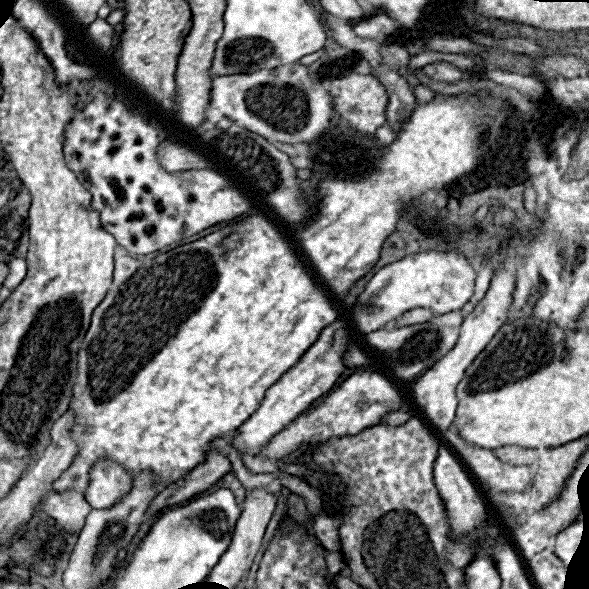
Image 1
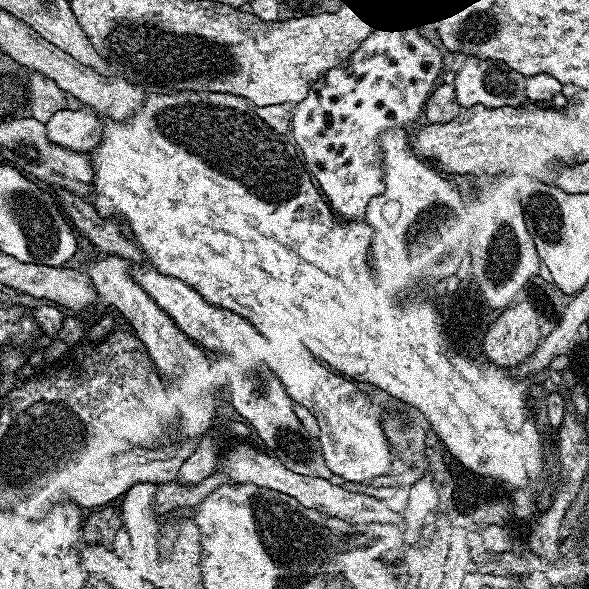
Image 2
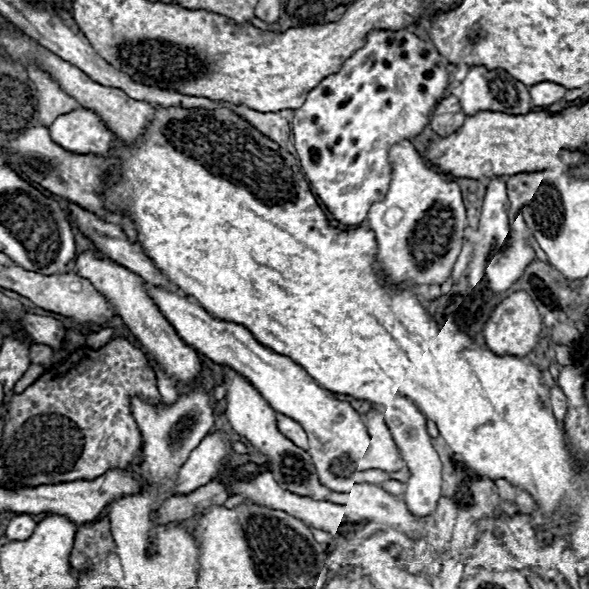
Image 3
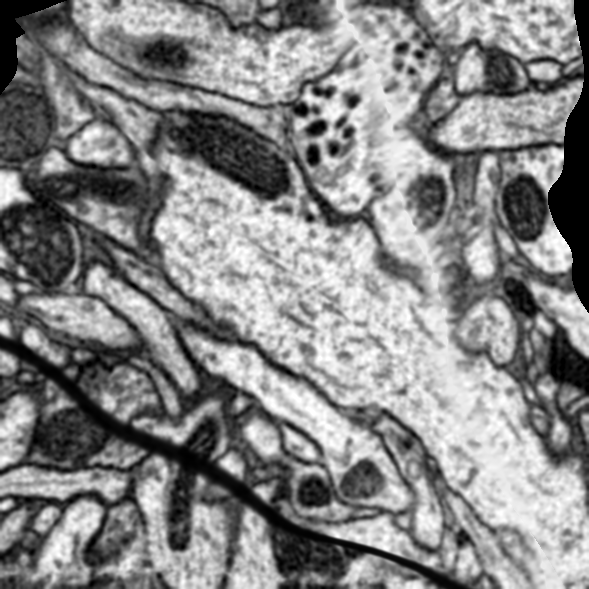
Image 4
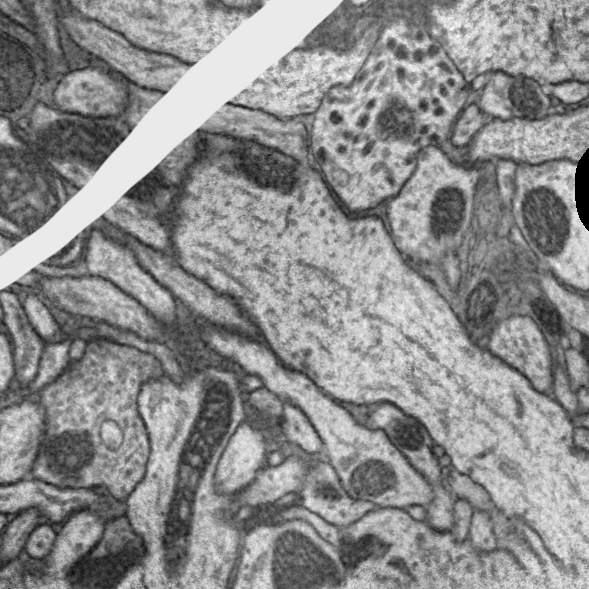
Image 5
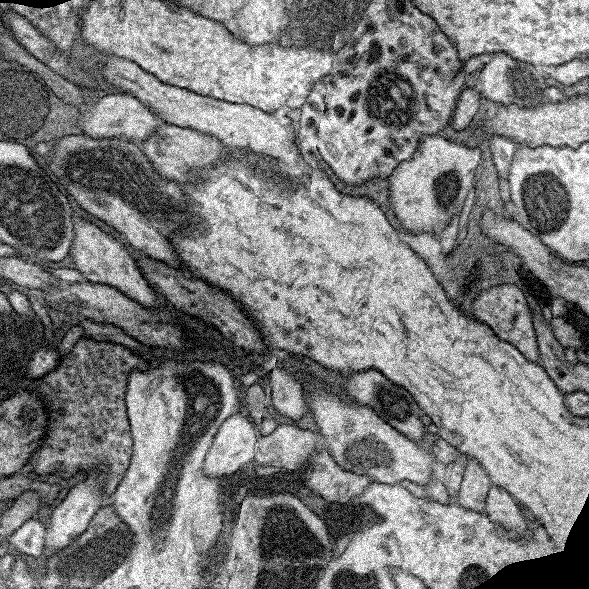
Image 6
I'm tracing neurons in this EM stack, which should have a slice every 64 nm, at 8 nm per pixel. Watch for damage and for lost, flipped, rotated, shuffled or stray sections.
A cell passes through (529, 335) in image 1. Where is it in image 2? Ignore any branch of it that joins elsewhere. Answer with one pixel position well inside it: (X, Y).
(259, 552)

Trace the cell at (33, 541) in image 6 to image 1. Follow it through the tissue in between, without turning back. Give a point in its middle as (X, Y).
(483, 579)

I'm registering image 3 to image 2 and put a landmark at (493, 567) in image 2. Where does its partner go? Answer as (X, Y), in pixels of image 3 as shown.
(494, 560)

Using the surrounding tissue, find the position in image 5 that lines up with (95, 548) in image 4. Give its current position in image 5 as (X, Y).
(88, 568)

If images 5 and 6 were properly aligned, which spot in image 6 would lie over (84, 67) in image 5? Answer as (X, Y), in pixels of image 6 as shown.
(98, 98)

